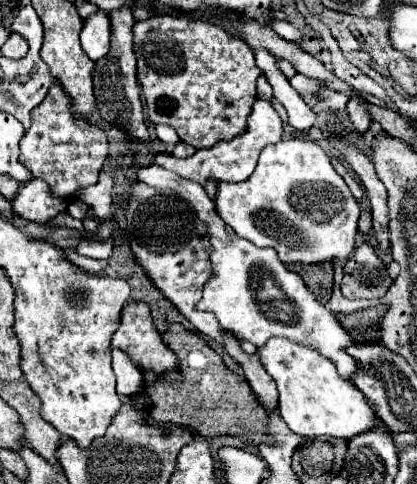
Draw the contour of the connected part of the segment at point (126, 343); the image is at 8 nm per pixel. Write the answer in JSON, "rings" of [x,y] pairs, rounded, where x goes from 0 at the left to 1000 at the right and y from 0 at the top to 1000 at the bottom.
{"rings":[[[307,626],[297,634],[293,667],[269,692],[269,717],[302,725],[341,762],[393,771],[427,758],[427,742],[393,717],[350,626]]]}

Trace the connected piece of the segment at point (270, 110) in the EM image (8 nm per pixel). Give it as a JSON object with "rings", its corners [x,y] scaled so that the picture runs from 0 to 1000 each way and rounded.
{"rings":[[[614,209],[604,238],[595,242],[595,267],[585,279],[561,283],[556,291],[528,291],[504,308],[475,308],[460,324],[422,324],[412,316],[374,316],[365,337],[384,341],[388,349],[403,353],[422,353],[422,362],[451,370],[451,374],[470,374],[470,378],[494,378],[494,370],[513,370],[513,374],[585,374],[595,362],[604,362],[619,320],[628,312],[633,300],[643,295],[667,295],[676,287],[676,250],[667,242],[667,233],[657,229],[657,221],[643,209]]]}

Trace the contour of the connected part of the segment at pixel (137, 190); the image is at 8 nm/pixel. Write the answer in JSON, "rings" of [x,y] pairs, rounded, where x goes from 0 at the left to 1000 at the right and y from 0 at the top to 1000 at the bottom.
{"rings":[[[326,374],[312,390],[302,457],[312,514],[355,576],[365,581],[365,589],[384,597],[384,605],[403,622],[412,622],[475,684],[532,709],[532,676],[518,663],[513,647],[470,638],[484,614],[484,593],[508,564],[508,502],[489,461],[470,448],[470,432],[460,432],[460,424],[451,424],[451,415],[441,415],[422,399],[393,399],[393,390],[374,390]]]}

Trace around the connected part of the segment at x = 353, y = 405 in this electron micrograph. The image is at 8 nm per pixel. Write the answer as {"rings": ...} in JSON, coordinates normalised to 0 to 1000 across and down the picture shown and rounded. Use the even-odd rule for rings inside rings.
{"rings":[[[657,696],[614,729],[667,795],[671,857],[710,899],[743,907],[772,899],[844,907],[849,899],[863,899],[906,874],[882,829],[873,829],[873,816],[849,795],[825,787],[806,758],[758,721]]]}

